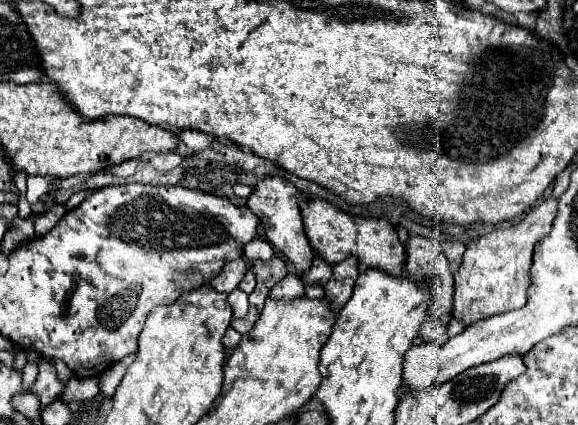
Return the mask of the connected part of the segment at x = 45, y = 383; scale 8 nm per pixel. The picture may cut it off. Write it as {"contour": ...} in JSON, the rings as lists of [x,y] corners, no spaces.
{"contour":[[[40,360],[38,368],[40,368],[40,374],[38,374],[38,380],[36,380],[32,392],[38,394],[40,400],[42,400],[42,406],[46,406],[46,404],[50,404],[52,400],[58,398],[64,384],[60,380],[56,380],[56,370],[54,370],[52,362]]]}

